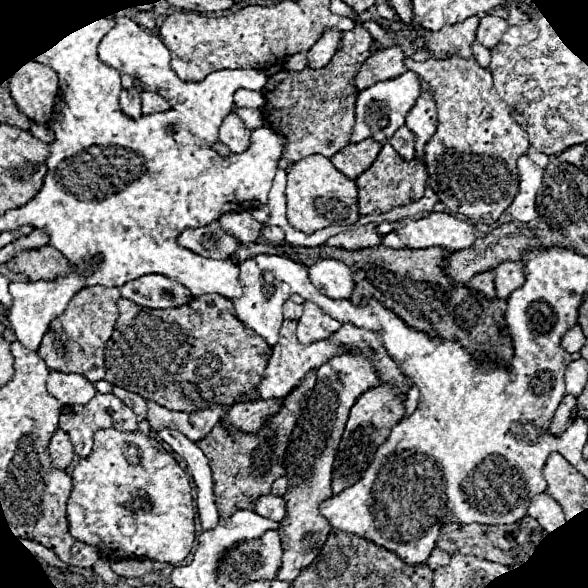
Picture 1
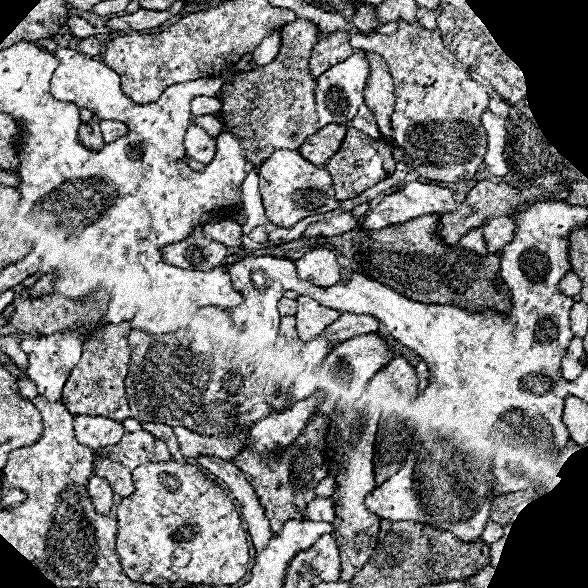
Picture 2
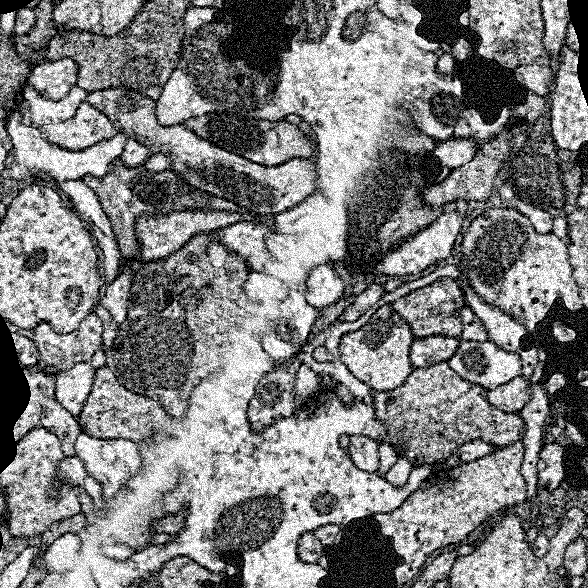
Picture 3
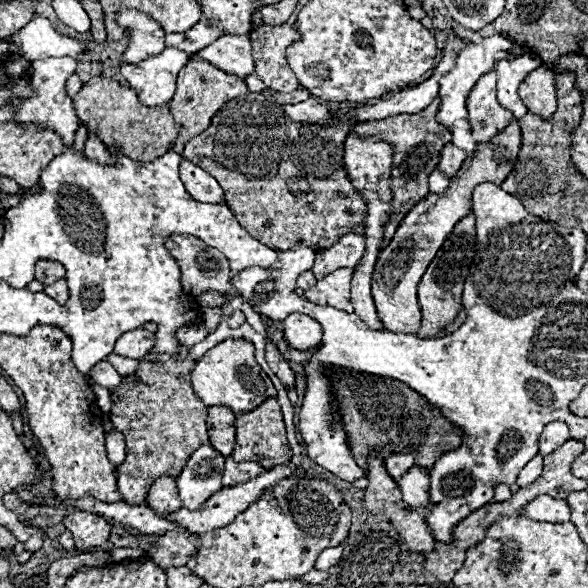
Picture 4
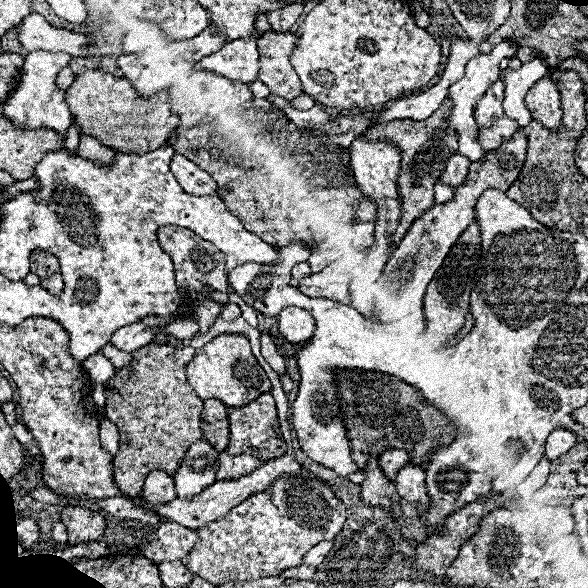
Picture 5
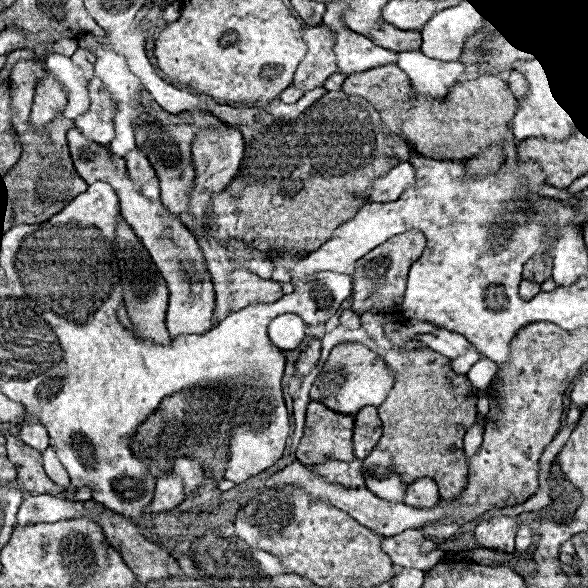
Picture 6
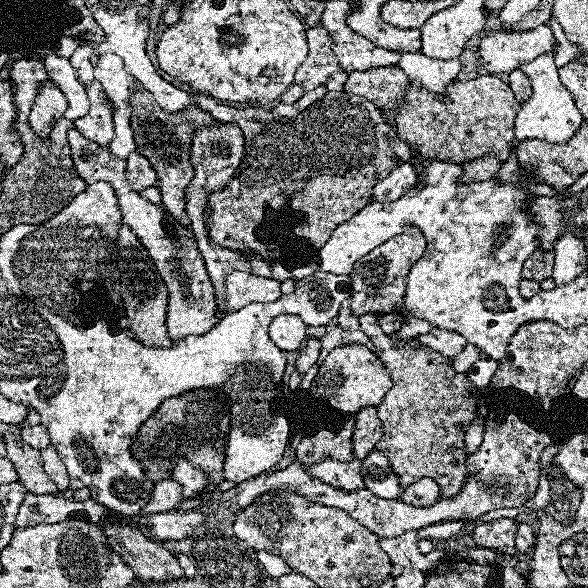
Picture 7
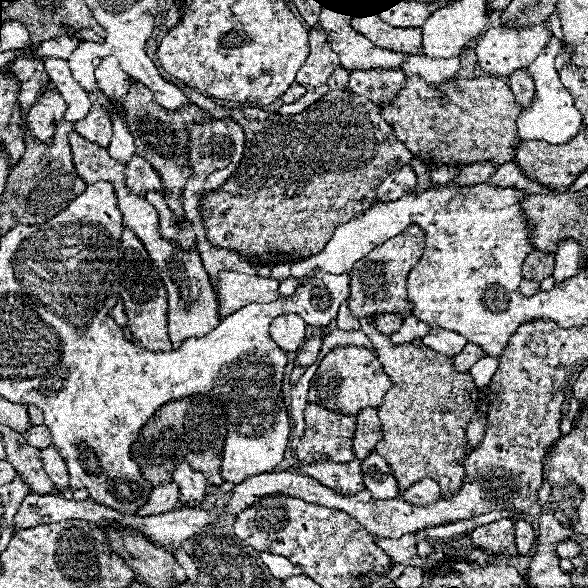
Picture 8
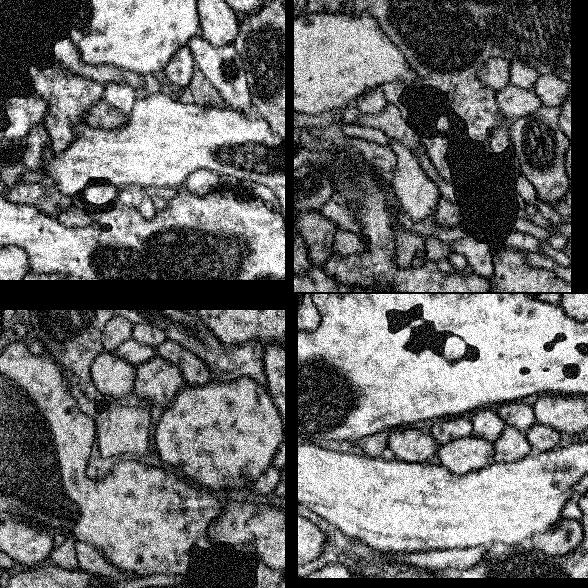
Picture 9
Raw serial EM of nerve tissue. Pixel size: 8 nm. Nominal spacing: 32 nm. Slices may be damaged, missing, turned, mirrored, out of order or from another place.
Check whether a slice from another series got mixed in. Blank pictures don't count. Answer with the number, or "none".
9

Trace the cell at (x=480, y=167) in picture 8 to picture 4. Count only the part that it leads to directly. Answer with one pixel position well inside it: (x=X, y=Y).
(x=94, y=151)

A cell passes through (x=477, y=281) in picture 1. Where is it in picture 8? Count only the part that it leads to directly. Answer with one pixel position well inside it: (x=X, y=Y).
(x=192, y=485)

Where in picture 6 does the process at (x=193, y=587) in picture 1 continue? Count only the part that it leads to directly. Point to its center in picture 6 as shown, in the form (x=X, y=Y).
(x=111, y=69)

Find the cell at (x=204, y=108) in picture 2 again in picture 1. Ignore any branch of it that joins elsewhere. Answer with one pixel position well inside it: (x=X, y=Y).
(x=248, y=97)

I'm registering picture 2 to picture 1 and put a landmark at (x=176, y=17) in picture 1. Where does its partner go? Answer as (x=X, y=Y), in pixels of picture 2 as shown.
(x=119, y=39)

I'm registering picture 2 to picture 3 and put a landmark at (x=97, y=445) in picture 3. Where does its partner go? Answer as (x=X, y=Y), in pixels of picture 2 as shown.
(x=59, y=380)

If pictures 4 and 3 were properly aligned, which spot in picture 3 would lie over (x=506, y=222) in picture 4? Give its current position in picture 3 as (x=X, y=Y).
(x=191, y=88)

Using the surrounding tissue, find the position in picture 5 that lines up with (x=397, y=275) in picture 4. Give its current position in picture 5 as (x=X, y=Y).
(x=401, y=283)

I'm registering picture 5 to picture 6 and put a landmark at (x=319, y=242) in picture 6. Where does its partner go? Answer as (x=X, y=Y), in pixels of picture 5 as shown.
(x=262, y=235)

